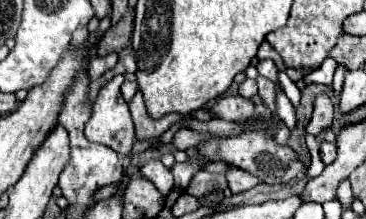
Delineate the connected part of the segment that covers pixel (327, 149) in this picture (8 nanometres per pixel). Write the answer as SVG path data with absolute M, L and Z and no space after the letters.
M321 143L321 161L325 163L325 165L329 165L329 163L333 163L333 159L337 157L337 147L335 147L335 143Z

